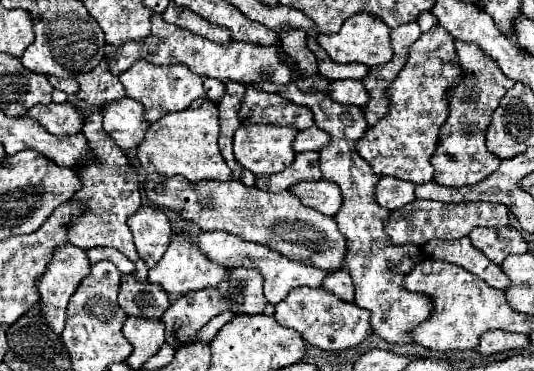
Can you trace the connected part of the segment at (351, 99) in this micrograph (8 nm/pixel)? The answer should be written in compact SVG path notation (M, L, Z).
M352 79L332 81L330 97L342 105L360 105L360 107L366 105L366 101L368 101L368 93L366 93L366 87L362 85L362 81L352 81Z

